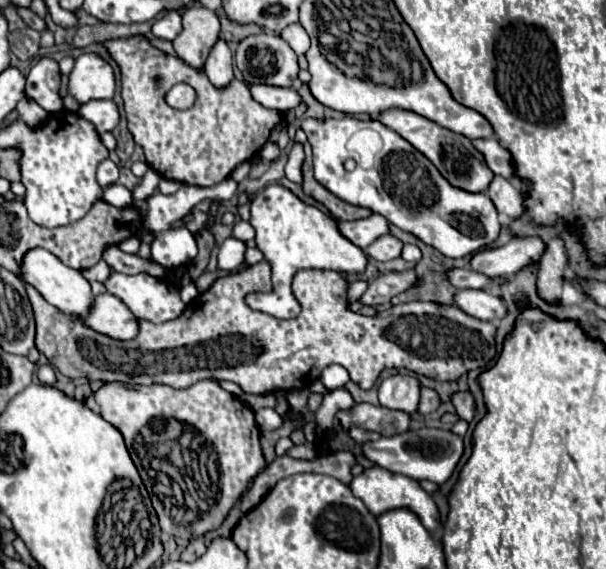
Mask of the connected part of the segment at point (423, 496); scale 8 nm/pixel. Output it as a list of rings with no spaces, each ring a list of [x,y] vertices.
[[[374,465],[374,467],[364,469],[358,477],[354,477],[352,483],[350,483],[350,489],[352,489],[352,493],[354,493],[358,499],[364,501],[364,505],[366,505],[366,507],[370,509],[370,513],[376,515],[376,517],[378,517],[380,513],[384,513],[384,511],[390,511],[390,509],[396,509],[396,507],[406,507],[406,509],[414,511],[414,513],[420,517],[420,521],[424,523],[424,527],[426,527],[430,533],[434,533],[434,529],[438,527],[438,519],[440,519],[440,517],[438,517],[438,509],[436,509],[432,497],[418,485],[418,481],[408,479],[406,475],[396,475],[396,473],[384,471],[382,467]]]

